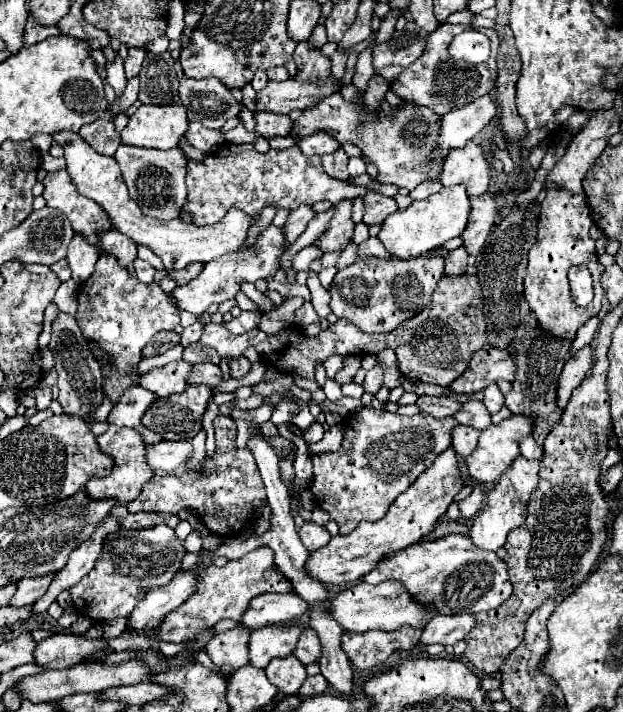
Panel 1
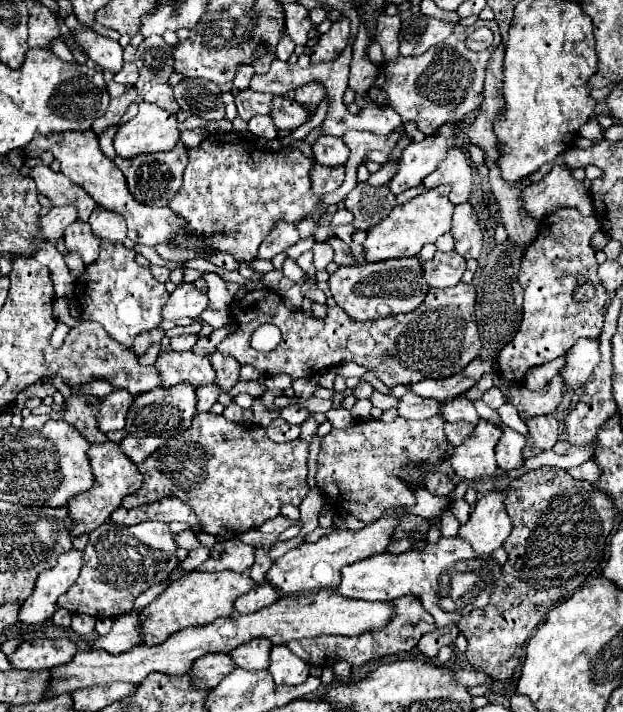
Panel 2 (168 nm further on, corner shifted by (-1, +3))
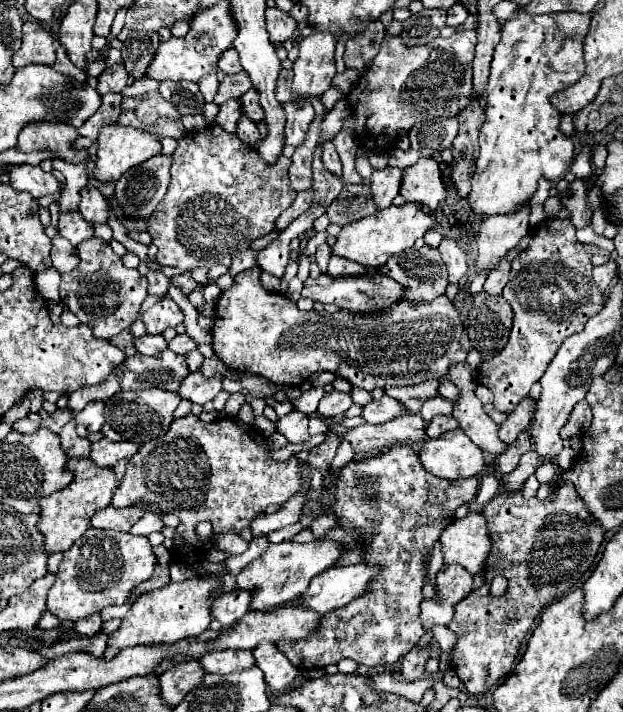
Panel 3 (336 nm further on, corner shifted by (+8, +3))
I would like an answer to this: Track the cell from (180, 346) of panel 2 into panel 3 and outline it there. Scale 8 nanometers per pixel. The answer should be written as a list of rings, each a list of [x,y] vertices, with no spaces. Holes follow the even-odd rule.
[[[146,334],[146,336],[136,338],[136,350],[140,354],[156,356],[156,354],[160,354],[166,348],[168,348],[168,342],[166,342],[166,338],[162,334],[156,334],[156,336],[154,334]]]

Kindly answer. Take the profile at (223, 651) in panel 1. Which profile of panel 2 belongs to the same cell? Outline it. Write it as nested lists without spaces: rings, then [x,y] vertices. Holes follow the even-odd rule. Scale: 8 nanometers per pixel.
[[[205,654],[199,660],[195,660],[193,662],[193,670],[189,670],[189,674],[193,676],[191,684],[197,686],[197,688],[211,690],[233,668],[235,668],[235,664],[233,664],[233,660],[231,660],[229,654]]]

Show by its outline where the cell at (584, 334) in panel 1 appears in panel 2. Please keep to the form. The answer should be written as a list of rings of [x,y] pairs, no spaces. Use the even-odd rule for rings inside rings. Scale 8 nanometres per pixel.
[[[561,356],[561,358],[553,360],[553,362],[547,362],[547,364],[543,364],[543,366],[533,368],[531,372],[527,372],[527,378],[525,378],[525,384],[523,384],[523,386],[533,388],[533,390],[543,388],[543,386],[559,372],[559,368],[563,366],[563,360],[565,360],[565,356]]]

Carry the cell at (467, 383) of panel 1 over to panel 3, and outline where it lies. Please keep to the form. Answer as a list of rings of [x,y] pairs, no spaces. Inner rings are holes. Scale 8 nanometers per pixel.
[[[426,380],[424,384],[416,384],[416,386],[404,386],[404,388],[392,386],[386,390],[386,394],[400,400],[408,412],[416,414],[426,400],[438,396],[438,386],[440,380]]]

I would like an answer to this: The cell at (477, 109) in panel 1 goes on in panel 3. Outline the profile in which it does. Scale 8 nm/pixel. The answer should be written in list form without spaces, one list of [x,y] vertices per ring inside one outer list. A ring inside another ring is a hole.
[[[400,168],[374,170],[368,182],[370,182],[378,208],[388,208],[392,204],[392,200],[398,196],[400,182],[402,182],[402,170]]]

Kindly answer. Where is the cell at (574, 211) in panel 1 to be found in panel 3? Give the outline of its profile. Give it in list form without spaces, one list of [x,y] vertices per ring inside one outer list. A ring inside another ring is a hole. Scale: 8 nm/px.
[[[546,218],[536,228],[530,244],[512,260],[510,280],[508,280],[508,286],[504,286],[502,296],[508,300],[508,304],[514,310],[512,334],[506,342],[506,346],[494,358],[482,362],[482,366],[478,370],[478,382],[492,390],[494,408],[508,414],[516,408],[516,404],[524,396],[528,396],[530,386],[536,380],[540,380],[548,362],[556,354],[556,348],[560,346],[560,340],[564,340],[572,332],[580,332],[580,328],[584,328],[586,320],[590,316],[594,316],[596,312],[600,312],[600,308],[604,306],[602,292],[600,292],[600,288],[596,288],[596,282],[592,280],[590,254],[584,252],[582,244],[578,244],[576,226],[572,224],[570,218]]]

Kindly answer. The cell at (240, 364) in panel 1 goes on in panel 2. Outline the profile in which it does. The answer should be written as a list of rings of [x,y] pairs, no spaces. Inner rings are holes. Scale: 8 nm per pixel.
[[[215,352],[211,356],[211,366],[215,370],[215,384],[219,386],[219,390],[229,392],[239,380],[241,364],[237,360],[233,360],[231,356],[223,356],[221,352]]]

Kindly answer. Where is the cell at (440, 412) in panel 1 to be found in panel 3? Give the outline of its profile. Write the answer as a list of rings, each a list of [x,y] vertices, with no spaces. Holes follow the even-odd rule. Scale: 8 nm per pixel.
[[[386,396],[380,398],[380,400],[372,400],[370,404],[364,406],[364,414],[362,418],[368,422],[368,424],[384,424],[392,418],[398,418],[406,414],[406,408],[404,404],[400,404],[398,400],[394,400],[392,396]]]

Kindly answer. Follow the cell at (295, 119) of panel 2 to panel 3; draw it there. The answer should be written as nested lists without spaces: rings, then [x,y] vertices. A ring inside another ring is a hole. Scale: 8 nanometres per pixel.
[[[254,88],[248,90],[240,100],[242,100],[244,114],[246,114],[250,120],[254,120],[254,122],[262,122],[262,120],[264,120],[266,112],[264,112],[264,108],[260,106],[260,94],[258,94]]]

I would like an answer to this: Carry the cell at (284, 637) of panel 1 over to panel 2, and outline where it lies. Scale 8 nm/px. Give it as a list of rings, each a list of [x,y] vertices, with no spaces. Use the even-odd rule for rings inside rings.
[[[249,640],[249,644],[241,644],[231,652],[235,666],[249,670],[267,670],[269,668],[269,640]]]

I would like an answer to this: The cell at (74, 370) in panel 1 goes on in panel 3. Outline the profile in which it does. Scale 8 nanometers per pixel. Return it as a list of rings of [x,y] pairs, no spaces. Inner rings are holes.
[[[70,420],[62,432],[60,432],[60,444],[64,448],[64,452],[72,458],[72,456],[90,456],[92,450],[92,442],[88,438],[80,438],[76,434],[76,422]]]

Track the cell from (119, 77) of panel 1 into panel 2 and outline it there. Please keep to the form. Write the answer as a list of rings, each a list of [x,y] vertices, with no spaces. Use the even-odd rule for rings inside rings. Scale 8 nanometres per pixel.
[[[75,28],[71,30],[73,42],[99,66],[109,68],[111,72],[119,72],[123,66],[123,48],[119,46],[117,40],[103,38],[99,34],[85,34],[85,28]]]

